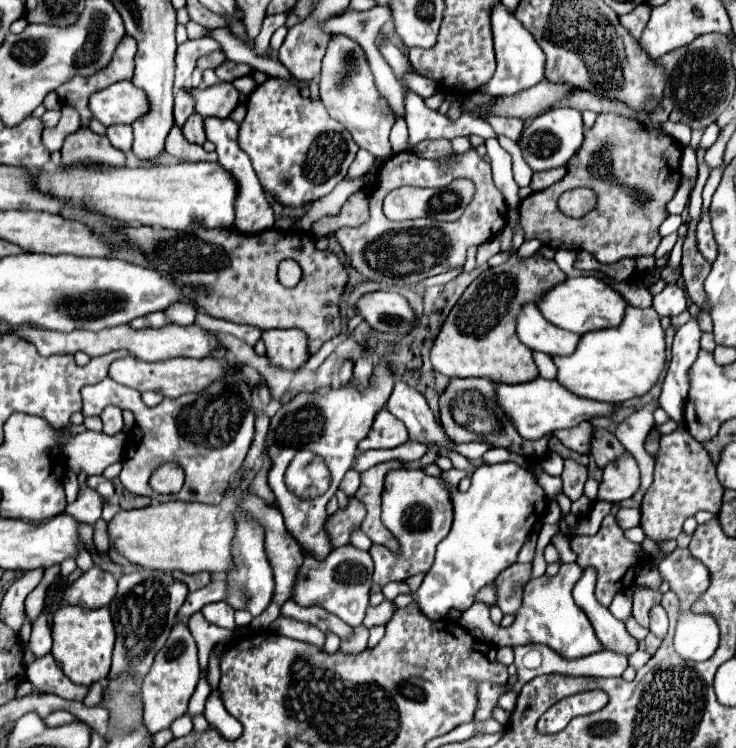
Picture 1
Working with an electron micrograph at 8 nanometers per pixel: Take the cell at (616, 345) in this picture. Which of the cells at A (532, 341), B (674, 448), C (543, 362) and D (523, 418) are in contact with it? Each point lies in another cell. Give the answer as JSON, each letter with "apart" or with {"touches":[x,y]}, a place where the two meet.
{"A":{"touches":[570,353]},"B":"apart","C":{"touches":[556,367]},"D":{"touches":[583,397]}}

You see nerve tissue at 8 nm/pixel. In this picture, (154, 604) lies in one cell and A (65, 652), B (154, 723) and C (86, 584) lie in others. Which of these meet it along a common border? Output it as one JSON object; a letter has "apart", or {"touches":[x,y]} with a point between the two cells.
{"A":{"touches":[114,642]},"B":{"touches":[159,650]},"C":{"touches":[116,592]}}

